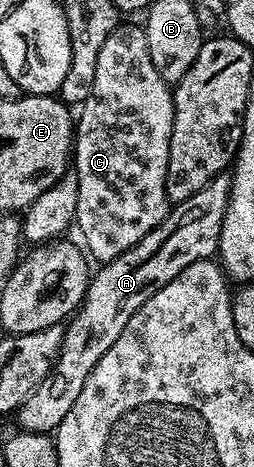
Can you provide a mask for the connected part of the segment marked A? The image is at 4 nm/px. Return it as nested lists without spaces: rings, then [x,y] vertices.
[[[230,174],[218,175],[208,187],[193,193],[193,197],[184,203],[174,204],[168,210],[165,221],[141,237],[133,249],[102,264],[99,271],[92,274],[83,303],[66,324],[54,369],[19,406],[17,418],[22,430],[37,434],[54,433],[61,421],[65,421],[69,409],[73,409],[73,401],[77,401],[89,373],[93,373],[93,365],[97,365],[97,361],[109,353],[113,341],[117,341],[125,325],[129,325],[129,317],[133,317],[133,313],[137,313],[137,309],[141,309],[141,305],[145,305],[145,301],[149,301],[157,289],[169,285],[169,281],[173,281],[181,269],[202,259],[212,258],[218,252],[221,225],[225,221],[230,196]]]

